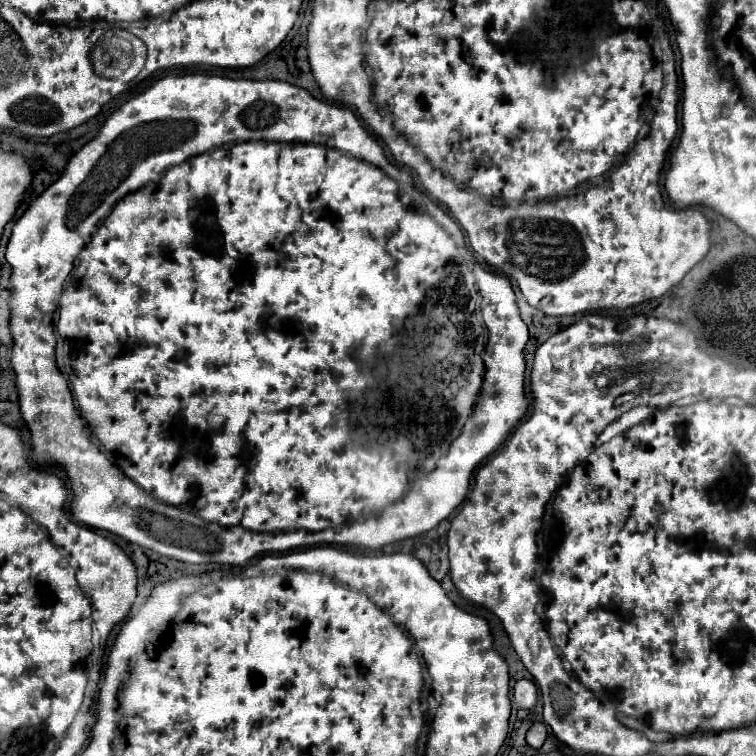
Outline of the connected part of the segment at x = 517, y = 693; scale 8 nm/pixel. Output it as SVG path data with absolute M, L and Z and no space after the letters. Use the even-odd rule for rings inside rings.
M517 680L513 688L513 700L519 708L531 710L537 702L537 686L533 680Z

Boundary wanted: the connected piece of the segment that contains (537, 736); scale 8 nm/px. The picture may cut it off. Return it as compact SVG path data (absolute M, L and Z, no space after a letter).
M535 722L535 724L529 728L529 732L527 732L527 744L529 744L531 748L539 750L541 744L545 742L545 736L547 736L545 724L543 724L543 722Z

